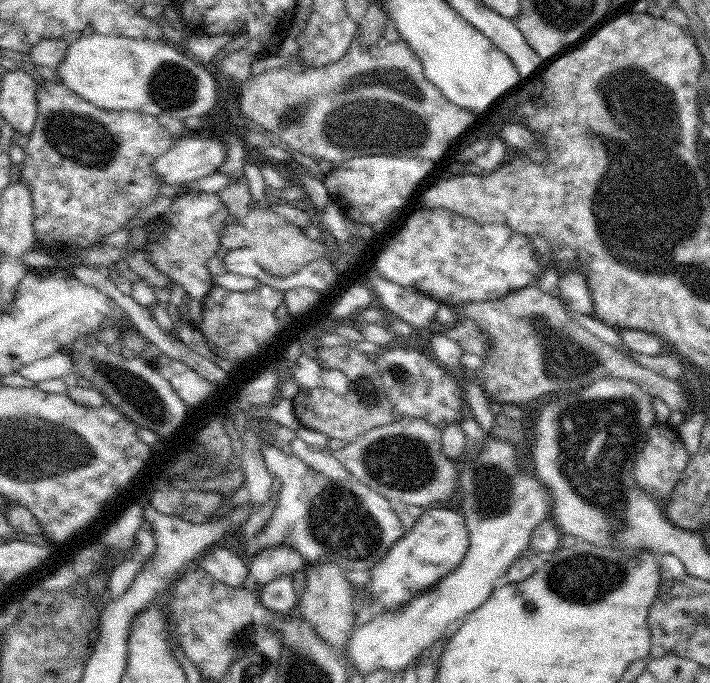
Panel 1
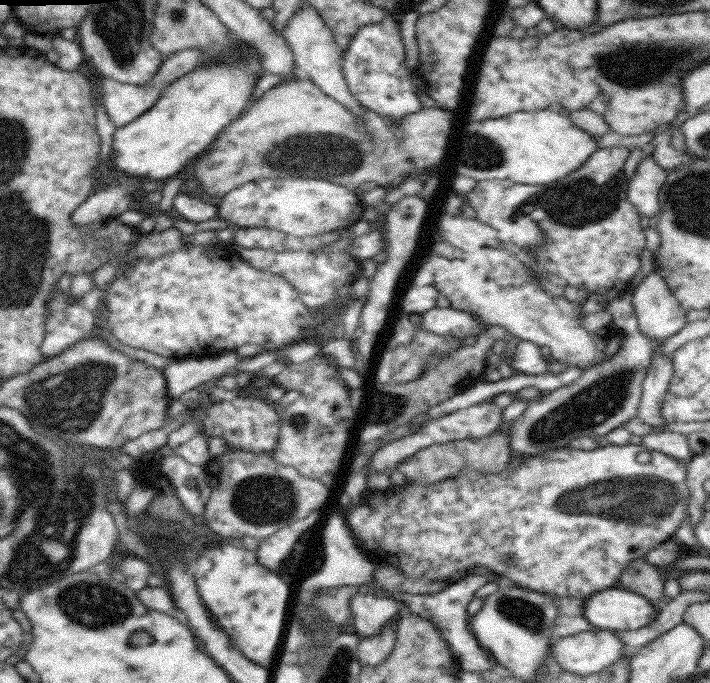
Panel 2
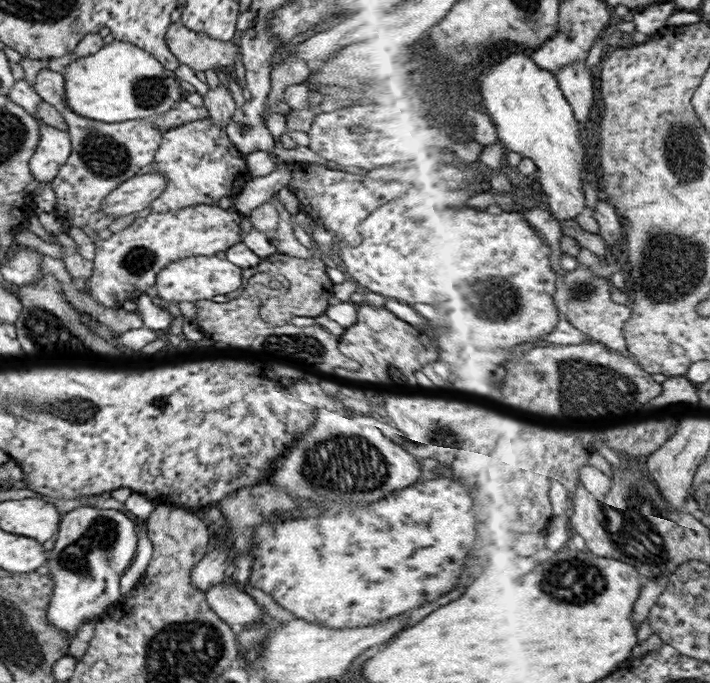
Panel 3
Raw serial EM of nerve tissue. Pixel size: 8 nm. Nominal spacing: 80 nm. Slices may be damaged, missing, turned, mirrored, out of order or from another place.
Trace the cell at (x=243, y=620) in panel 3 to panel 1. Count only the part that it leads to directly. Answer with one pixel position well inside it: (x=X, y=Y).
(x=225, y=566)

